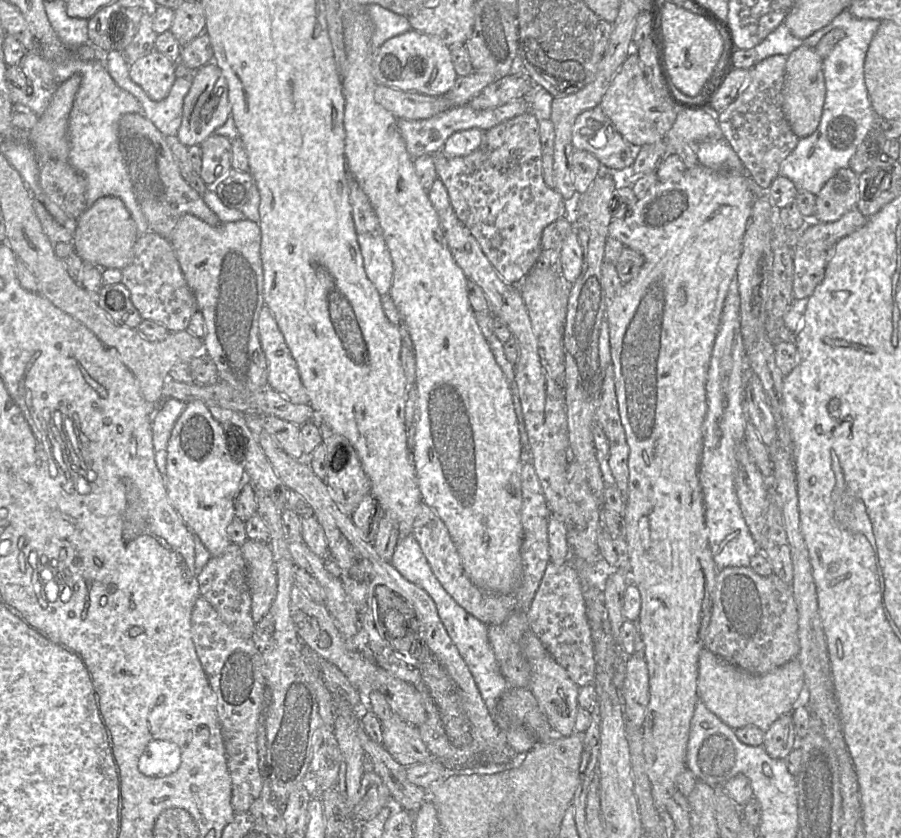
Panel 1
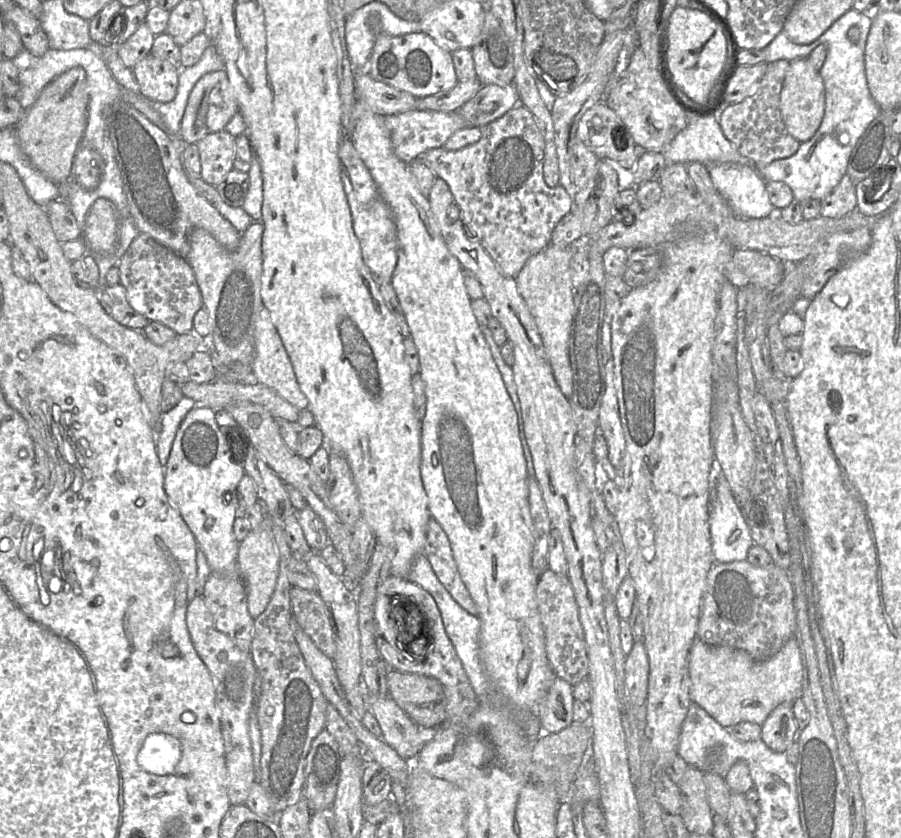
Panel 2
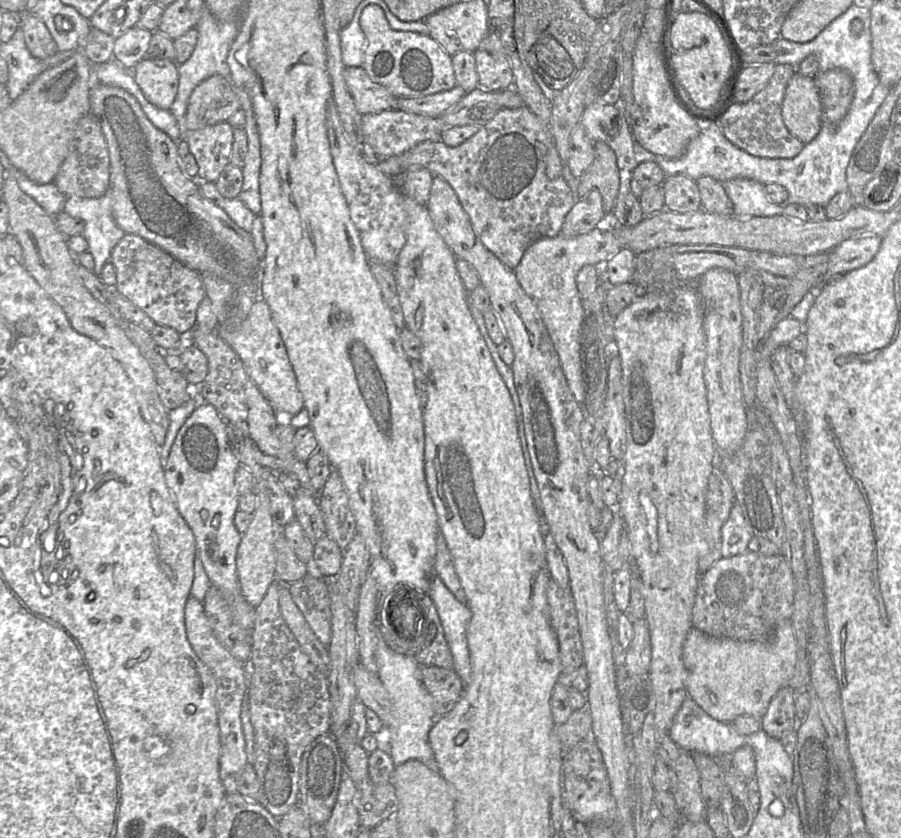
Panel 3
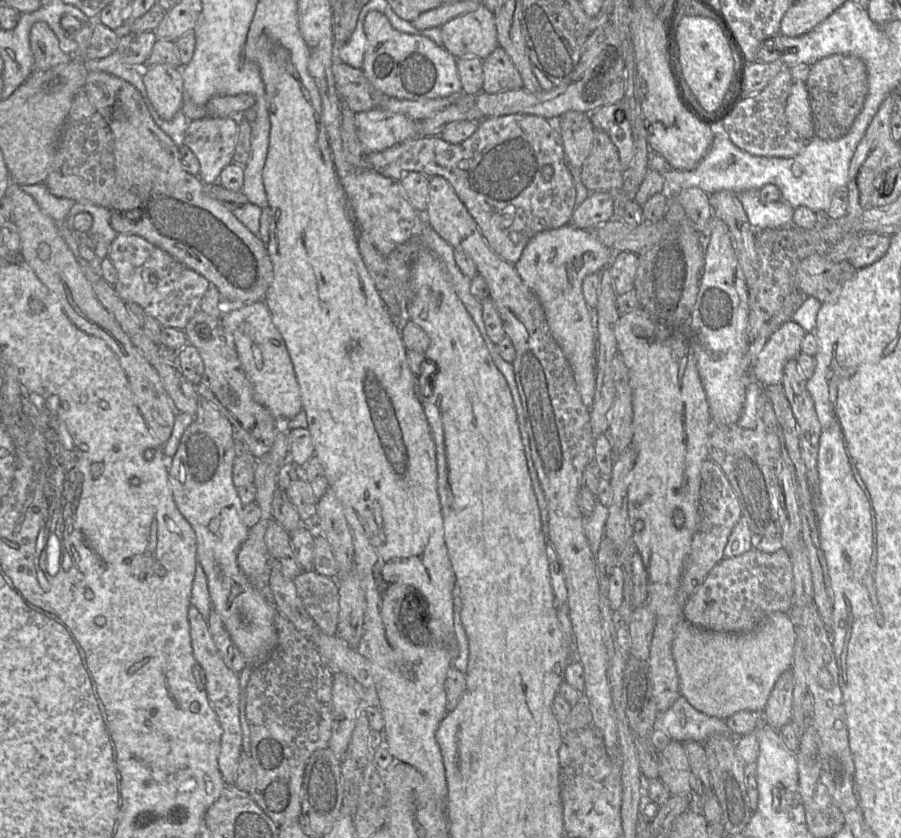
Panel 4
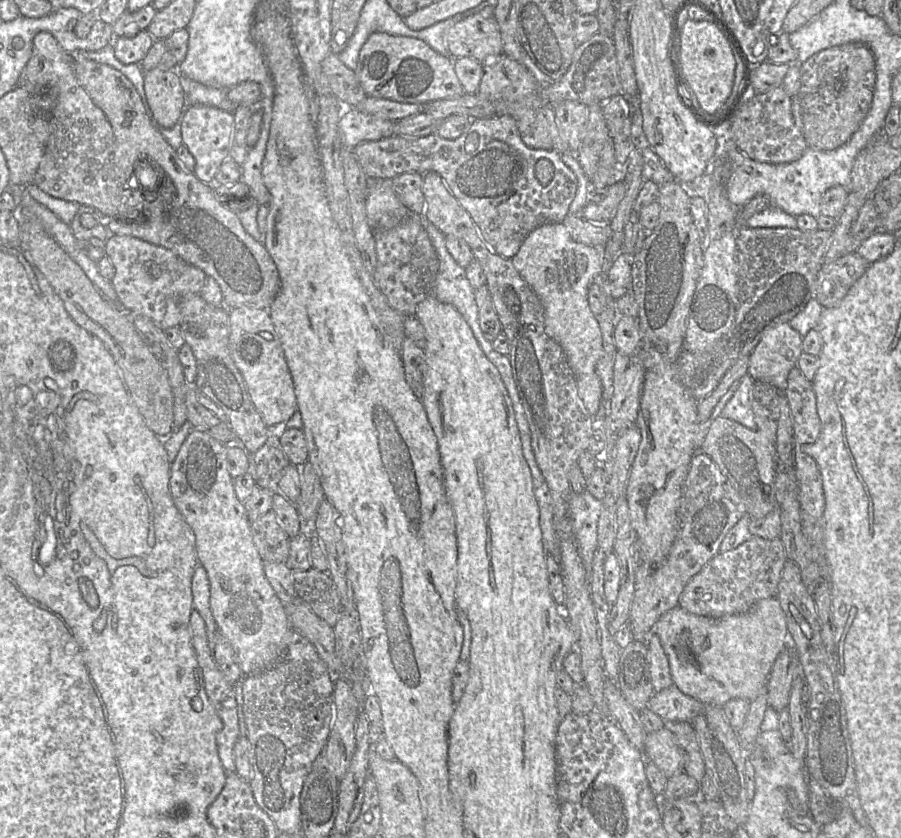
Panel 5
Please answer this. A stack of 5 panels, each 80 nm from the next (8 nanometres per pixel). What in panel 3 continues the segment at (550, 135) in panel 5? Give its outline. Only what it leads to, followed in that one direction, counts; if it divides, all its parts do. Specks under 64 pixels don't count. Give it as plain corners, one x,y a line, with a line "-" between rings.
490,29
473,52
479,87
489,91
513,88
514,77
506,49
499,34

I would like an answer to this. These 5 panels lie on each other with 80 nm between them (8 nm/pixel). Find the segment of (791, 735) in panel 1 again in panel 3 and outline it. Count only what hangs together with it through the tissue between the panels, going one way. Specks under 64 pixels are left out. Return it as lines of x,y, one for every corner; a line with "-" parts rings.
789,685
780,688
771,699
764,715
759,719
761,729
780,740
786,733
797,729
794,710
794,691

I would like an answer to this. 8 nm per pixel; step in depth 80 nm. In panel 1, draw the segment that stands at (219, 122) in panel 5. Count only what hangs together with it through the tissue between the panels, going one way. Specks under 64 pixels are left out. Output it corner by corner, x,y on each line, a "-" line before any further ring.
211,134
201,144
202,168
199,176
208,187
224,180
232,169
231,140
225,136

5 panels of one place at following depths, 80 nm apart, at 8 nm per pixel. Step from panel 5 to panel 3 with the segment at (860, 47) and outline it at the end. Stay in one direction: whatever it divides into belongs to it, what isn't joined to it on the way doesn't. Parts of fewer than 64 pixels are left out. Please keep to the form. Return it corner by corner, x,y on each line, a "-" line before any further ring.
834,68
818,71
814,81
821,101
822,124
837,125
847,115
854,97
851,75
846,70

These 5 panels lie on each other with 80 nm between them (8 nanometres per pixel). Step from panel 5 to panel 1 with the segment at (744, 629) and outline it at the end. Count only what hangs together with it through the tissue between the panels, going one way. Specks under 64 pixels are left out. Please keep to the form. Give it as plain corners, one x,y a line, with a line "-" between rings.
706,647
699,655
697,695
732,729
756,726
766,731
780,716
791,713
805,694
805,677
796,657
764,675
754,675
718,657

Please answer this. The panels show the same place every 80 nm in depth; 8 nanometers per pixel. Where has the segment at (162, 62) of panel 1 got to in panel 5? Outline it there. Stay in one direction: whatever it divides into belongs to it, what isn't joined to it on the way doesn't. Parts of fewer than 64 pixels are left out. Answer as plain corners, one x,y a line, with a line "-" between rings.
152,69
144,72
144,90
157,123
173,127
185,111
184,92
177,70

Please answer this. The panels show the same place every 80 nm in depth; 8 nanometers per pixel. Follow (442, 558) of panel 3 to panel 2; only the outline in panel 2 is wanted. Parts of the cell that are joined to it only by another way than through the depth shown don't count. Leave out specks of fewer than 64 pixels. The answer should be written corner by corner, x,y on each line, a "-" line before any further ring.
430,518
426,527
426,543
423,553
433,571
452,598
467,612
478,616
478,609
461,579
453,557
449,539
434,519

